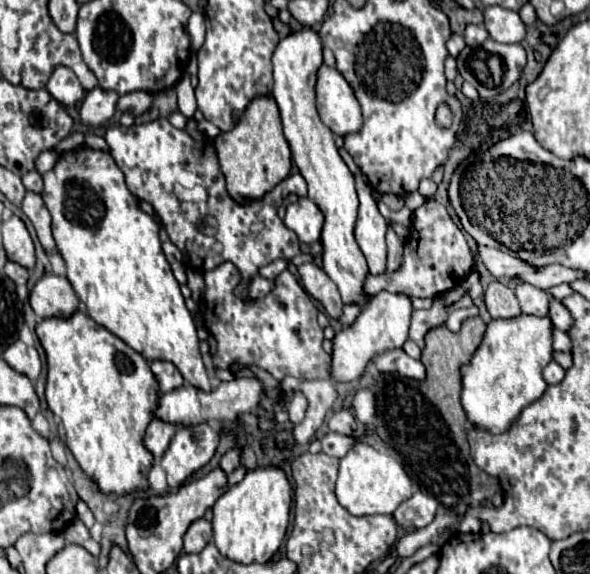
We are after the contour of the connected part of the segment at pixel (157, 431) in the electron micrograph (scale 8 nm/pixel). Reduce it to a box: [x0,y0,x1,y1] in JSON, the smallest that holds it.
[144,419,178,459]

